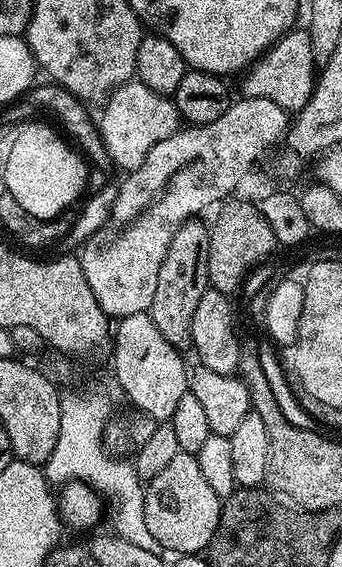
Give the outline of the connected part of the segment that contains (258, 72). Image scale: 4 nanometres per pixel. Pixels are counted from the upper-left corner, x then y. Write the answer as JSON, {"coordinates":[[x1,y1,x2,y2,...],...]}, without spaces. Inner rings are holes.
{"coordinates":[[290,30,243,73,242,92,246,96,270,98,270,102,278,102,278,106,282,106,290,114,295,114,303,110,316,89,317,75,318,65,314,62,314,54,310,50,310,38,307,34,300,33,299,36,296,30]]}

